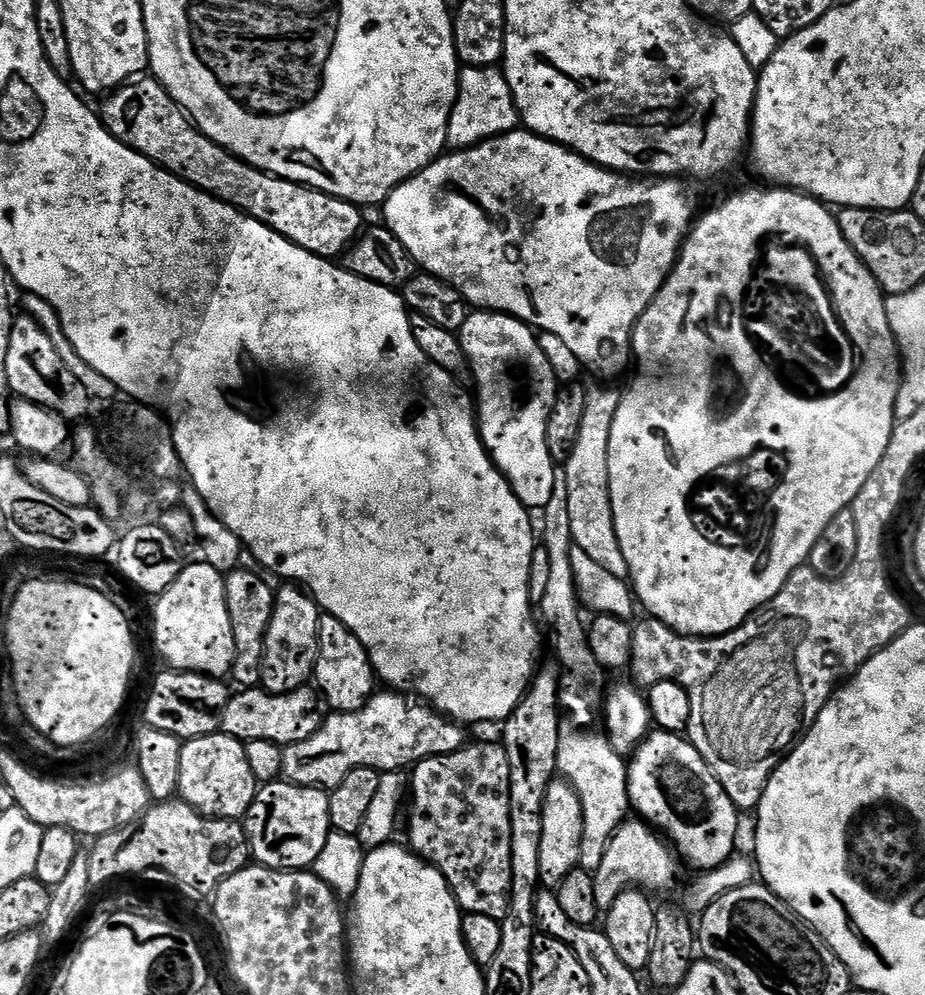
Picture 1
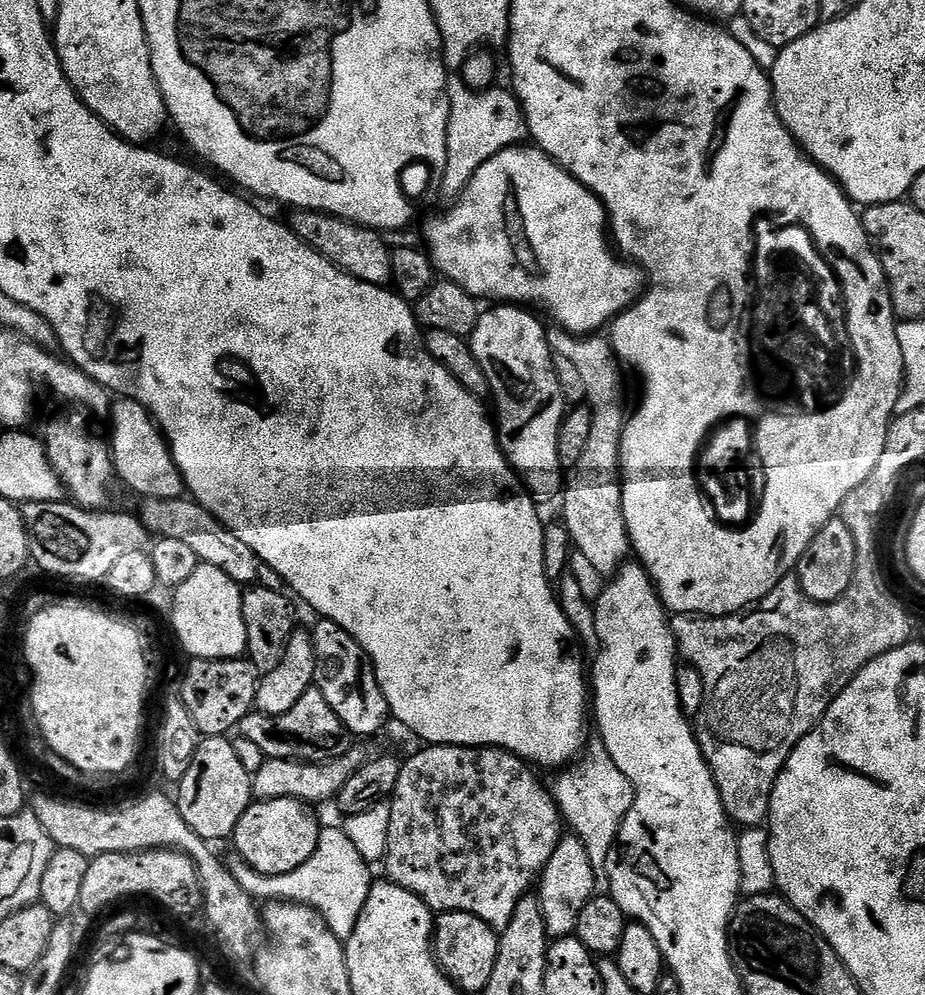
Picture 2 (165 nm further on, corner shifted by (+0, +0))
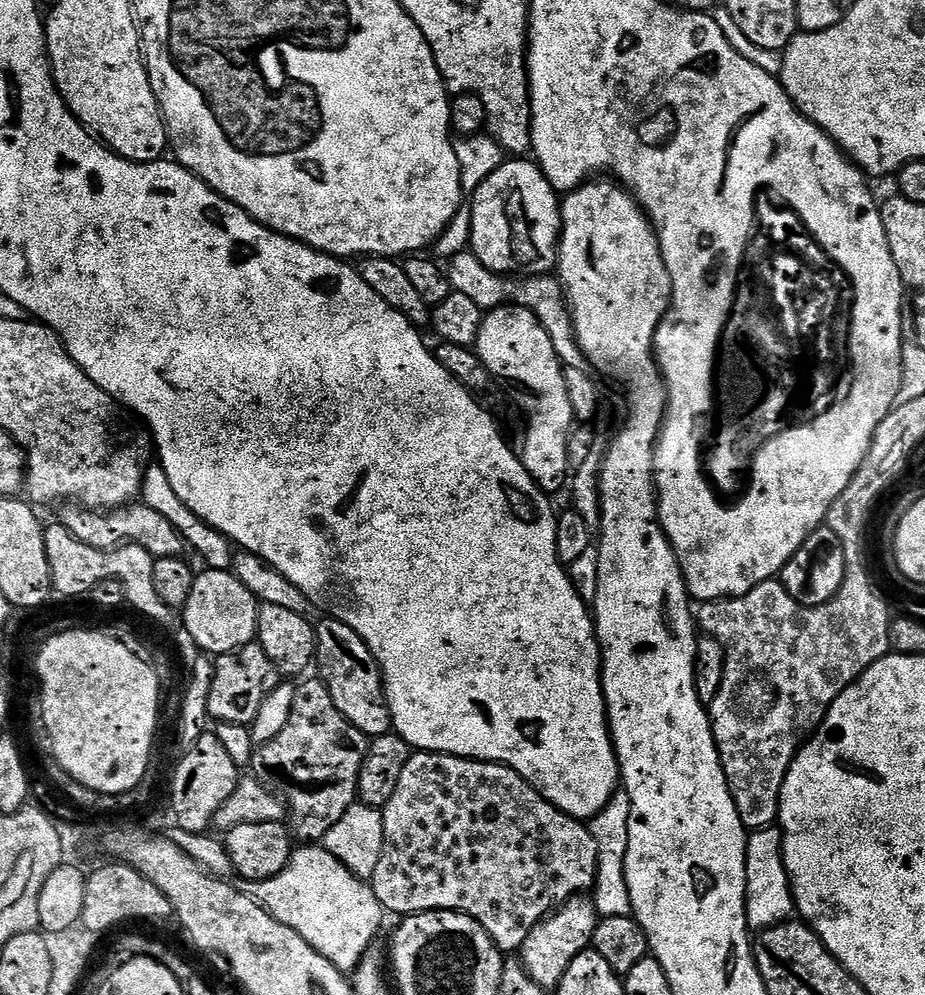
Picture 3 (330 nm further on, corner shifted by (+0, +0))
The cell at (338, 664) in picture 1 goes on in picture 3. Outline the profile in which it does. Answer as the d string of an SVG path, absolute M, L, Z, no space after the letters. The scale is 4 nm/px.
M324 618L321 621L321 624L315 625L316 658L314 664L317 669L320 667L319 679L323 680L330 690L330 698L334 698L334 706L338 706L338 710L342 710L344 717L363 736L375 738L389 735L393 731L392 716L388 712L388 699L384 697L384 674L380 671L374 654L370 654L366 642L362 642L362 638L358 638L358 634L354 634L354 630L350 630L350 626L346 626L341 620Z

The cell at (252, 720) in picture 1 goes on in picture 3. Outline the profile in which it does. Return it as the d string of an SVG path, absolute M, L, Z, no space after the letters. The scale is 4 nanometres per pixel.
M305 679L297 687L294 706L290 710L290 719L286 727L266 744L259 745L252 755L251 775L260 783L275 790L282 797L290 813L290 831L297 841L320 842L324 835L350 810L352 804L357 803L358 778L362 770L362 762L368 753L369 737L363 736L349 720L344 717L342 710L334 706L334 698L330 698L330 690L323 680Z

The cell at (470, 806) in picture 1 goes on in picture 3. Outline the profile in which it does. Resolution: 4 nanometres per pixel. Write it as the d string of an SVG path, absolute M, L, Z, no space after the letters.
M413 751L406 762L406 770L402 770L402 778L398 778L398 790L394 790L394 798L390 798L390 802L382 811L382 859L378 861L378 870L374 870L370 883L385 913L392 915L393 912L396 918L414 916L417 912L461 912L477 920L488 931L501 953L516 954L526 942L530 930L534 930L540 920L564 901L587 893L596 886L598 846L592 837L591 827L555 808L549 800L542 798L542 794L533 784L526 782L526 778L522 778L504 764L492 764L489 760L468 760L465 756L448 756L445 752Z

